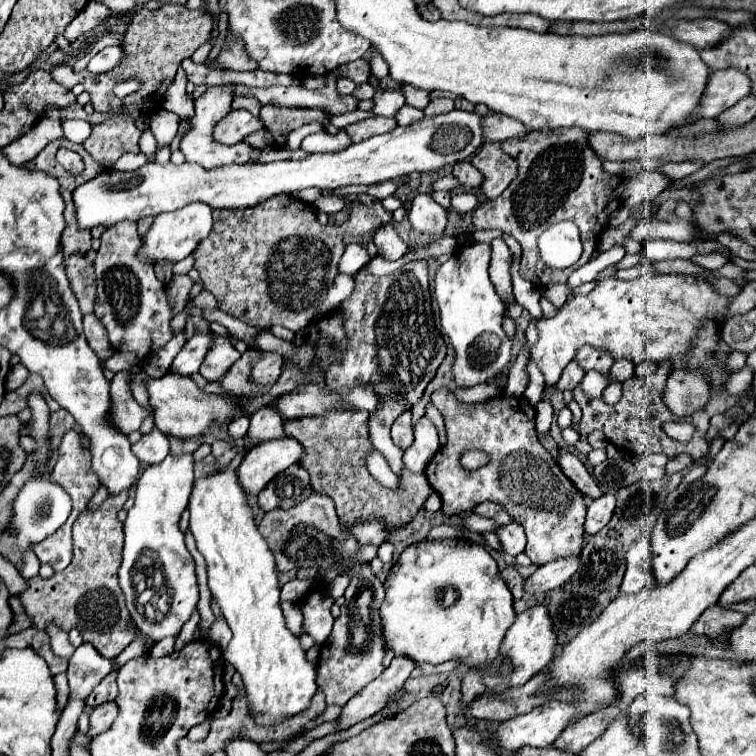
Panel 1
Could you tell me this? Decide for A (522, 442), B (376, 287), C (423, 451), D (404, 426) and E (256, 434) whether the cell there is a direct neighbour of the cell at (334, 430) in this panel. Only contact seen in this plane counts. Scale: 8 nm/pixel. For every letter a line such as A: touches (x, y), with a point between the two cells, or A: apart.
A: touches (428, 482)
B: touches (367, 431)
C: touches (412, 470)
D: apart
E: touches (283, 428)

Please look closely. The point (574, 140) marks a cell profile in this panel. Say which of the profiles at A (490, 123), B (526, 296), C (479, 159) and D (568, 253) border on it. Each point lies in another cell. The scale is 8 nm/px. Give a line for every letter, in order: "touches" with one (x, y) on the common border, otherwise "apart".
A: touches (515, 138)
B: touches (520, 274)
C: touches (512, 180)
D: touches (568, 266)

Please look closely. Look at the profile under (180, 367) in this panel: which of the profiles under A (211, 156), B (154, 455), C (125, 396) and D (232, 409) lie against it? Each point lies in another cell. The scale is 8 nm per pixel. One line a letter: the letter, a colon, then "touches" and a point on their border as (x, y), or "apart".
A: apart
B: apart
C: apart
D: touches (179, 374)

